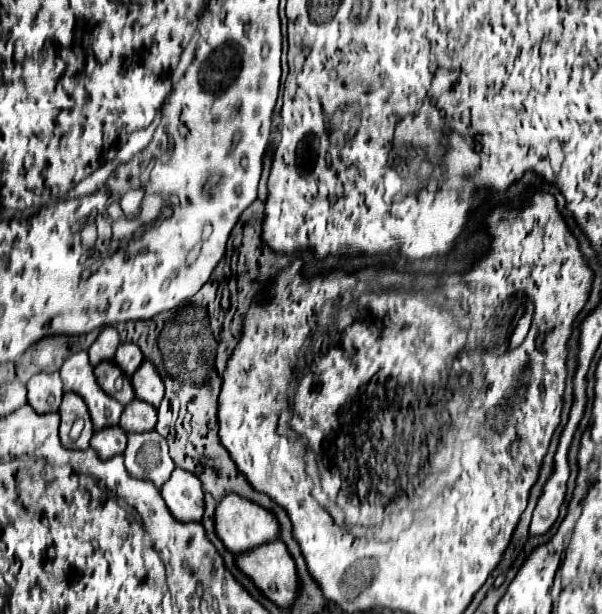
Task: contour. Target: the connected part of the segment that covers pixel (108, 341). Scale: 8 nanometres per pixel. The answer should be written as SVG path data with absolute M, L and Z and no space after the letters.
M107 326L99 334L99 338L93 342L93 346L89 348L89 360L91 360L91 364L97 366L101 362L111 362L119 344L121 344L121 340L119 340L117 330L113 326Z

